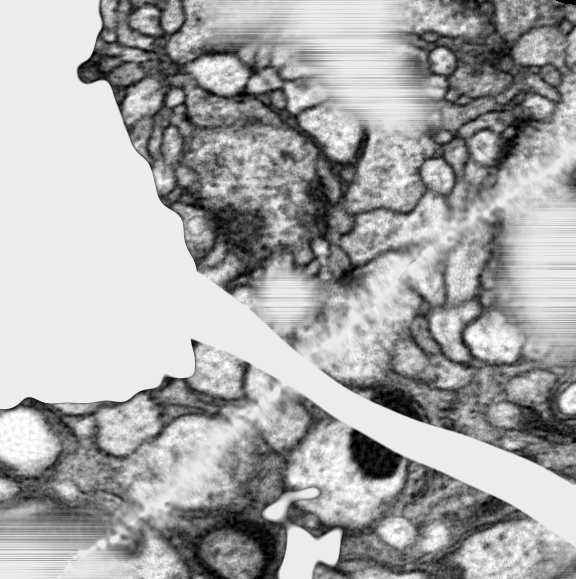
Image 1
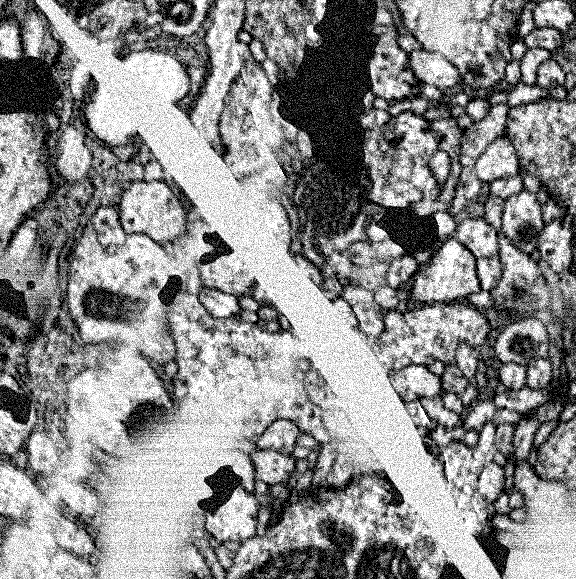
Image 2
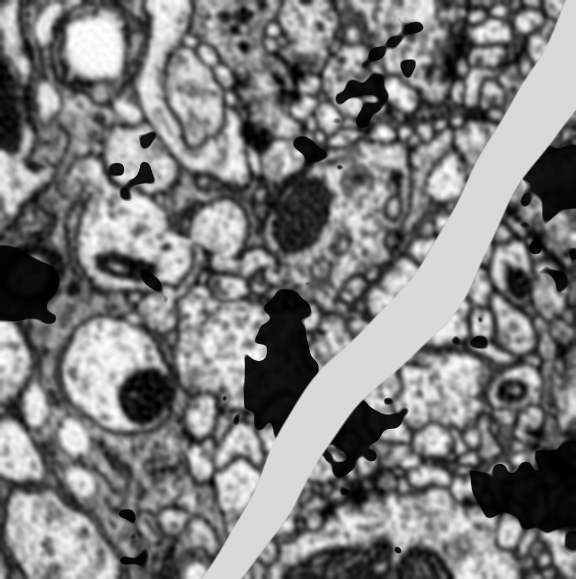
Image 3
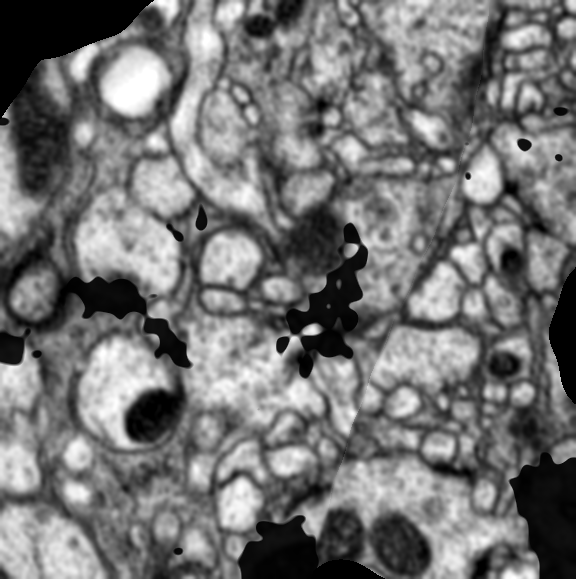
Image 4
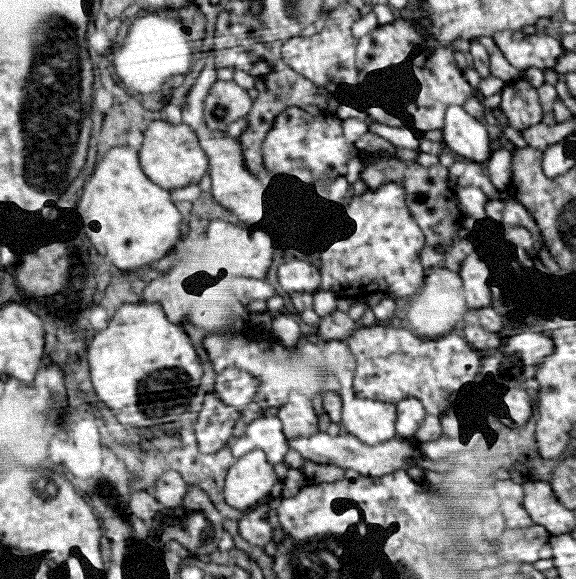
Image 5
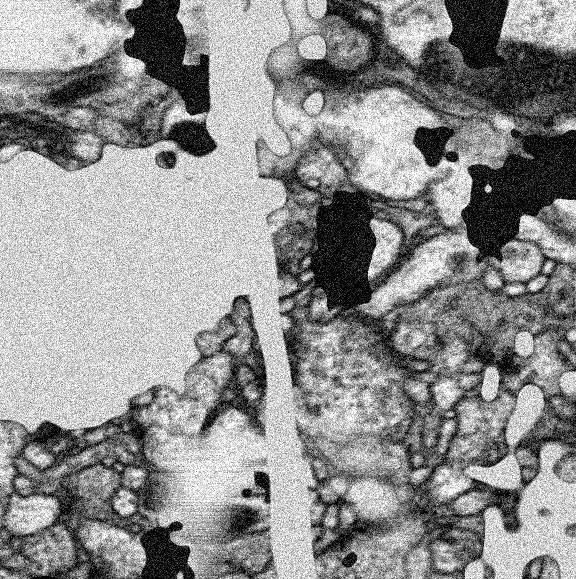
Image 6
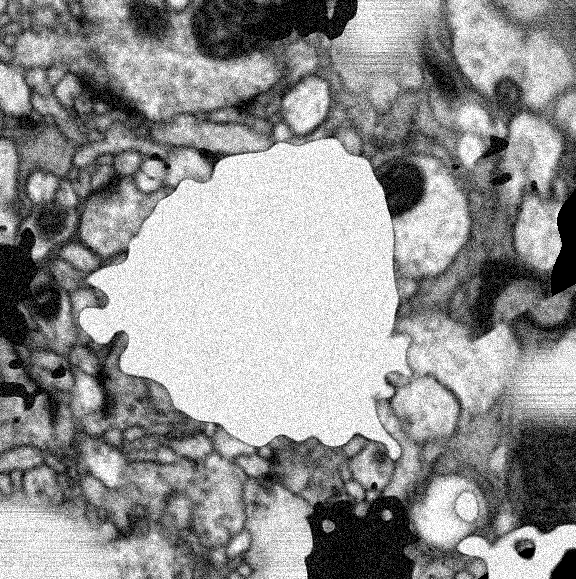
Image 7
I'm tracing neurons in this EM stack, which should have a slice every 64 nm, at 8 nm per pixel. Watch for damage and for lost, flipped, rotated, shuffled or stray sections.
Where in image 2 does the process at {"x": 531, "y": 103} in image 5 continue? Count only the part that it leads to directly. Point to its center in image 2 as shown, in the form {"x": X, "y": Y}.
{"x": 550, "y": 75}

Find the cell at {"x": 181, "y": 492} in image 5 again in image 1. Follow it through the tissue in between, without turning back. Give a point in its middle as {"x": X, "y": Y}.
{"x": 505, "y": 415}

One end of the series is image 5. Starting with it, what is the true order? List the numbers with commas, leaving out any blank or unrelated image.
5, 7, 6, 1, 4, 3, 2

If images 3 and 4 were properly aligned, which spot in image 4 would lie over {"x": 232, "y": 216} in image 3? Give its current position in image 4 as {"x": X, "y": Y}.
{"x": 244, "y": 242}

